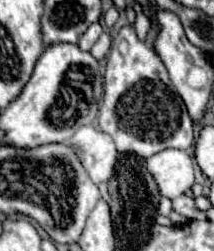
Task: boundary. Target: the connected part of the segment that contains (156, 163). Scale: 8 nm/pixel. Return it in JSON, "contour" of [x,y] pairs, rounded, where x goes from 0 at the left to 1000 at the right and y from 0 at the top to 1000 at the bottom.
{"contour":[[[757,598],[701,622],[682,661],[729,717],[748,773],[794,797],[888,765],[907,733],[907,645],[860,598]]]}

